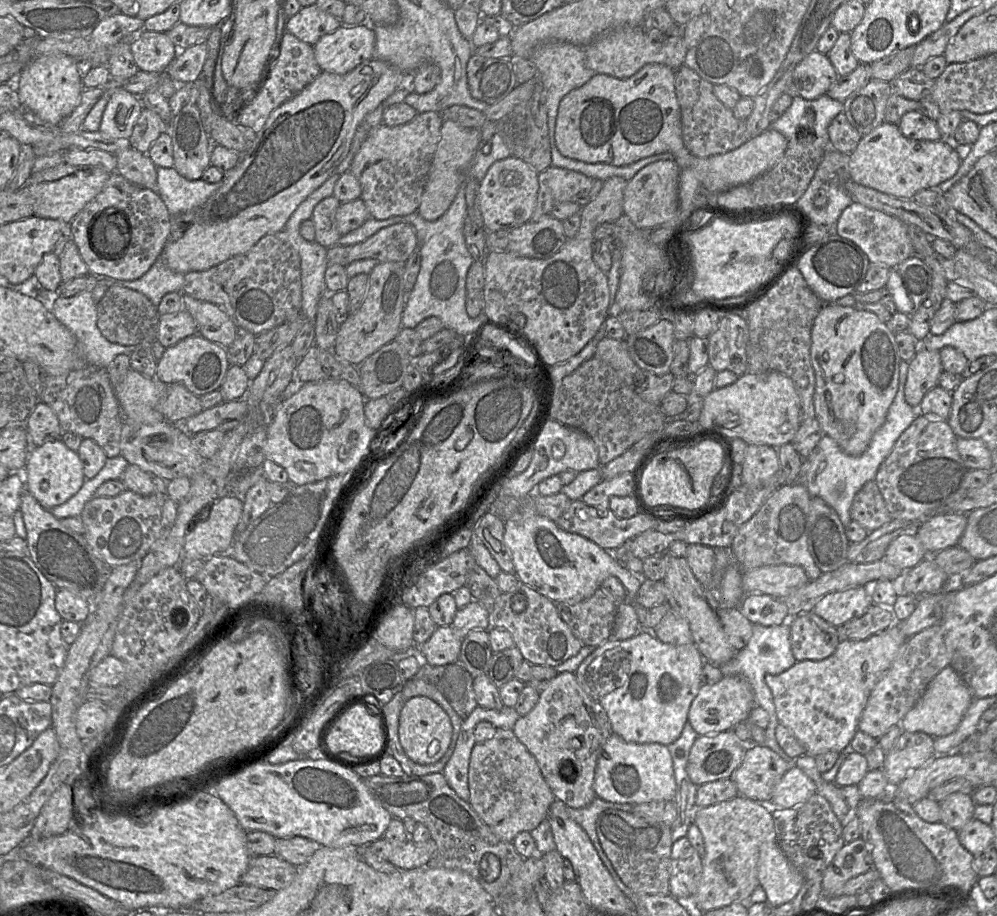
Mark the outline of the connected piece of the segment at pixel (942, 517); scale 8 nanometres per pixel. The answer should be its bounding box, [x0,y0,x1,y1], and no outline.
[914,513,968,556]

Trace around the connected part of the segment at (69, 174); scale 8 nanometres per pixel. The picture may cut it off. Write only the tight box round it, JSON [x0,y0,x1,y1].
[26,162,111,224]

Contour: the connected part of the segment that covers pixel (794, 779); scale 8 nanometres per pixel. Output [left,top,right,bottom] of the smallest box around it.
[770,766,817,808]

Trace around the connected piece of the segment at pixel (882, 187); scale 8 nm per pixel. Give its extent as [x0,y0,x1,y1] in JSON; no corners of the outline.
[848,122,962,199]

